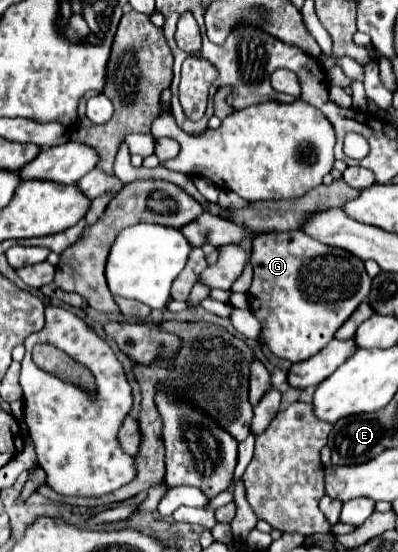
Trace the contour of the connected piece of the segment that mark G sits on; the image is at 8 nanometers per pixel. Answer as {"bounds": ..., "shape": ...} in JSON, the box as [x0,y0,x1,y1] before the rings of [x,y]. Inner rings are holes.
{"bounds":[247,231,371,363],"shape":[[[273,231],[261,233],[253,239],[253,283],[247,291],[249,309],[261,323],[259,345],[267,345],[269,351],[291,363],[301,363],[319,353],[335,335],[335,331],[349,319],[349,315],[363,303],[371,289],[371,277],[365,271],[361,259],[345,249],[329,247],[317,239],[307,237],[303,231]]]}

